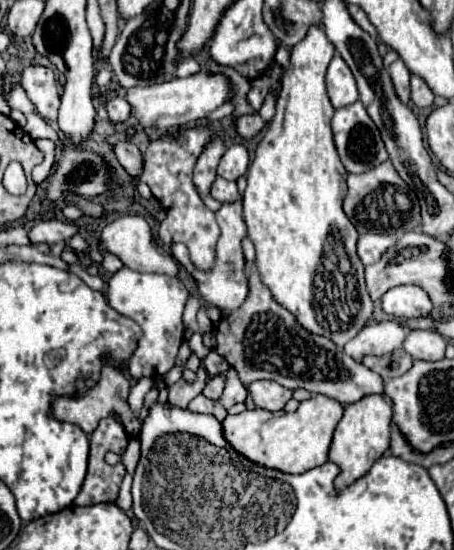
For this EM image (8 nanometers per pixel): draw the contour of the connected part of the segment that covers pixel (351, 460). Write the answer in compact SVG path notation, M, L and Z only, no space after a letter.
M365 396L355 404L345 406L345 414L335 428L333 442L329 448L329 462L335 462L341 472L335 478L335 490L345 490L351 482L359 480L389 450L389 424L393 410L387 398L383 396Z

